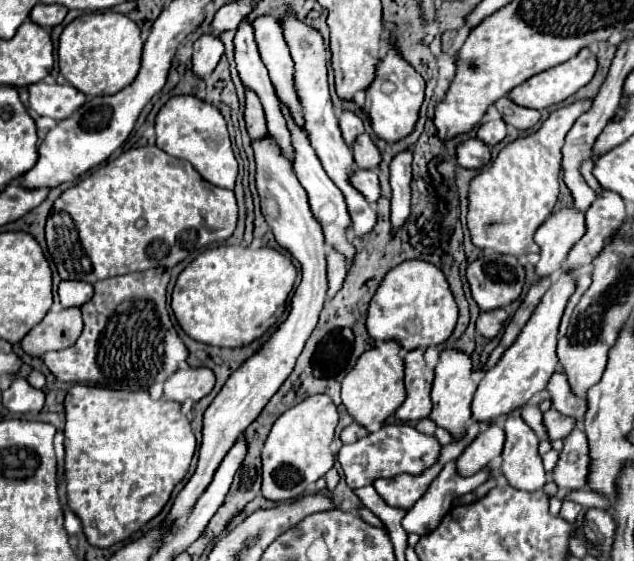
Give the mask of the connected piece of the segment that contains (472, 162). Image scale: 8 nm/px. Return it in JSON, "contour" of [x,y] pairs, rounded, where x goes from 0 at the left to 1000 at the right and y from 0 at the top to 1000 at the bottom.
{"contour":[[[741,248],[722,258],[719,266],[722,294],[732,301],[760,301],[773,291],[773,266],[757,248]]]}

